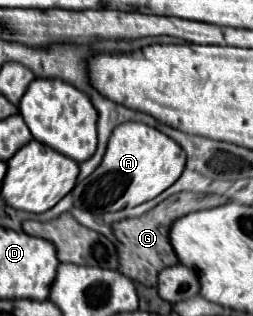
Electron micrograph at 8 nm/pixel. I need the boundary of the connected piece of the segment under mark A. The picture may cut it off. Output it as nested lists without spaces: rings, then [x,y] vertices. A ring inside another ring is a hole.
[[[125,122],[113,130],[107,142],[107,152],[95,172],[87,180],[77,180],[75,190],[69,194],[73,196],[75,208],[89,212],[133,208],[169,188],[181,176],[183,168],[185,152],[179,144],[175,144],[175,140],[143,122]]]

